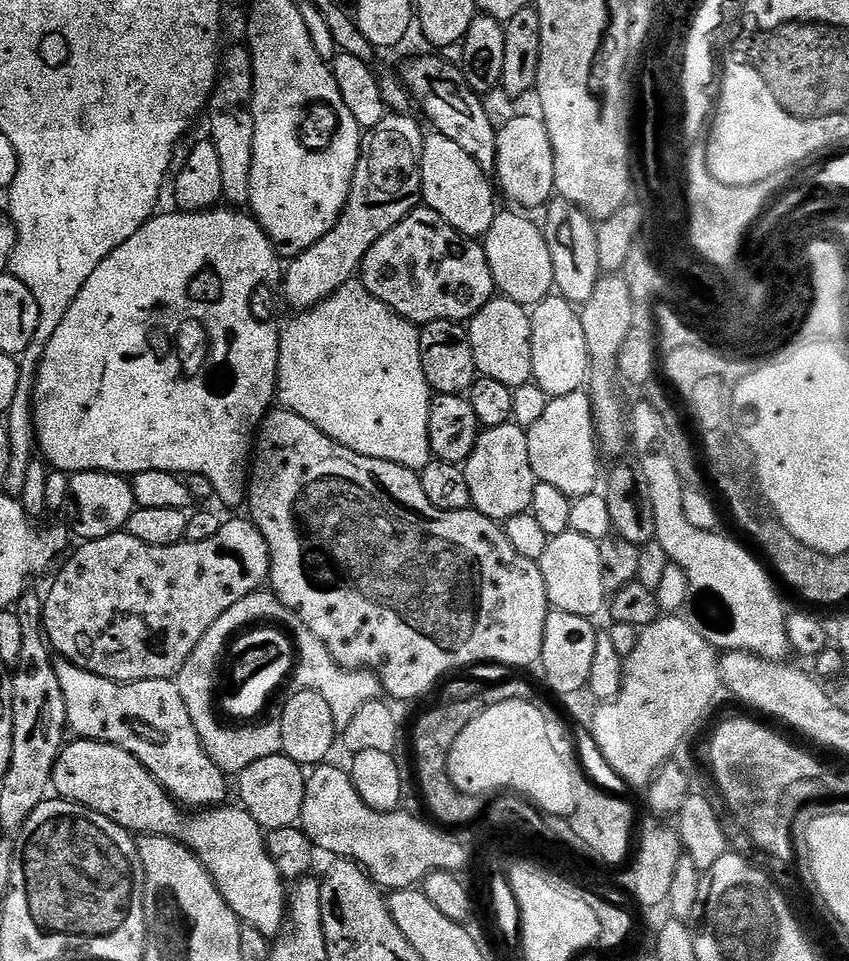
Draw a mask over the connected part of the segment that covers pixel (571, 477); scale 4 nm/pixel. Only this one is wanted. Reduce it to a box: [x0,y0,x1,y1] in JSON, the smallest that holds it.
[527,391,602,498]

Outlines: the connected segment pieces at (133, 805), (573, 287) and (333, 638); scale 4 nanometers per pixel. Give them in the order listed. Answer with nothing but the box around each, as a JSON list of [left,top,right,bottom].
[[51,738,286,938],[542,198,602,306],[246,410,550,700]]

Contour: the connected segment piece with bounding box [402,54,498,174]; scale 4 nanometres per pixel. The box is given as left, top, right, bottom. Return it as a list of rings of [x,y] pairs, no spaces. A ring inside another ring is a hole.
[[[439,55],[420,56],[412,60],[402,71],[404,86],[412,97],[415,107],[424,111],[423,119],[433,124],[439,135],[450,138],[474,162],[478,162],[485,174],[496,171],[496,134],[498,129],[486,118],[481,93],[475,92],[466,82],[463,71],[457,65],[441,59]]]

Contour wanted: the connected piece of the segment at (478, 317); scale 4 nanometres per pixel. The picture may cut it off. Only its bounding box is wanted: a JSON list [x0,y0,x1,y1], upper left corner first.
[467,298,533,389]

